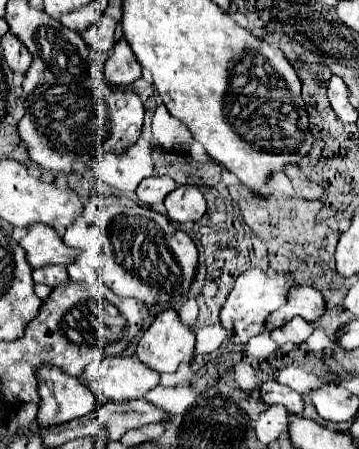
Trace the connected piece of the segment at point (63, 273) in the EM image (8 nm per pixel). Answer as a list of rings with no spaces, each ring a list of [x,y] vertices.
[[[47,266],[47,268],[33,270],[33,280],[39,284],[47,284],[49,288],[55,288],[57,284],[63,284],[65,280],[69,280],[69,276],[65,266]]]

